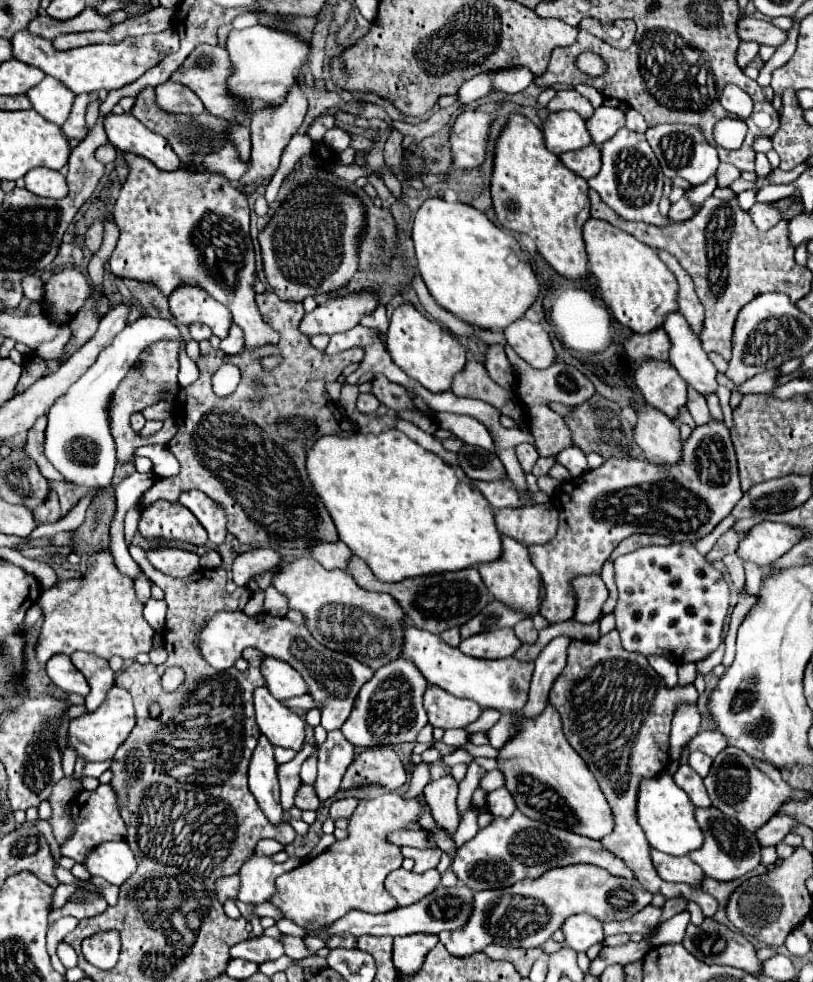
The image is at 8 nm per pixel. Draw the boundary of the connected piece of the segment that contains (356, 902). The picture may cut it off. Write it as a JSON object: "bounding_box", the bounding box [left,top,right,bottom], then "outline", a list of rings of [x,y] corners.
{"bounding_box":[270,793,424,927],"outline":[[[388,793],[376,799],[360,801],[352,813],[350,833],[342,841],[334,841],[318,857],[298,865],[294,871],[288,871],[276,879],[278,893],[270,903],[280,907],[286,919],[294,921],[300,927],[322,927],[330,925],[336,919],[344,917],[350,909],[360,909],[366,913],[386,913],[392,911],[398,903],[384,889],[384,879],[390,871],[402,865],[402,849],[388,841],[392,831],[404,831],[408,825],[418,823],[424,803],[420,797],[406,799],[396,793]]]}

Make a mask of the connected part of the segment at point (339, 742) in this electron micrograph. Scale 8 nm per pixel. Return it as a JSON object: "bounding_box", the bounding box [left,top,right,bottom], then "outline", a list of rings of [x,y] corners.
{"bounding_box":[314,729,354,801],"outline":[[[338,729],[330,731],[328,739],[318,745],[318,777],[314,785],[320,801],[330,799],[338,791],[352,759],[354,747],[350,747]]]}

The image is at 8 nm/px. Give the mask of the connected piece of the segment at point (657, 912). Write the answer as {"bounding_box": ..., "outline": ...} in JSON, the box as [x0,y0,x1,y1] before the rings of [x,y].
{"bounding_box":[604,907,662,937],"outline":[[[644,907],[640,913],[636,913],[634,917],[626,919],[626,921],[610,921],[604,923],[604,931],[606,937],[608,935],[618,935],[618,933],[642,933],[648,935],[660,921],[662,917],[662,907]]]}

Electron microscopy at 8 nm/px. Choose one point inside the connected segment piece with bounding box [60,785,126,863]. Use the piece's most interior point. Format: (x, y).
(95, 814)

